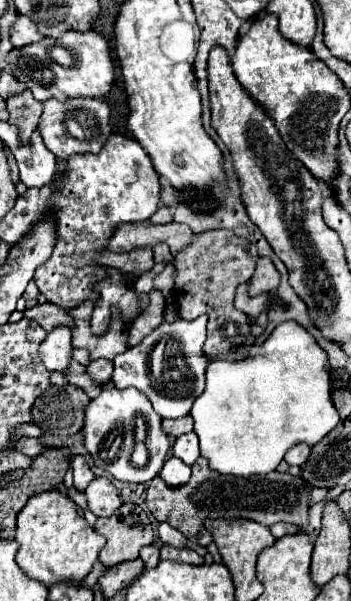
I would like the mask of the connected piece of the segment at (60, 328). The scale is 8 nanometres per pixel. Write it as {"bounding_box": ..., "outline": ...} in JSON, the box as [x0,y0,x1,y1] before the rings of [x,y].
{"bounding_box":[38,325,70,371],"outline":[[[56,325],[52,331],[46,333],[46,339],[38,347],[38,355],[48,371],[62,371],[70,363],[70,329],[66,325]]]}

